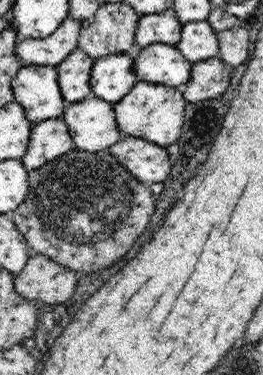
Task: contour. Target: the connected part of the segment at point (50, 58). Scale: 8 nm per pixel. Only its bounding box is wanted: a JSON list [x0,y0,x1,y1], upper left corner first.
[16,18,85,66]

